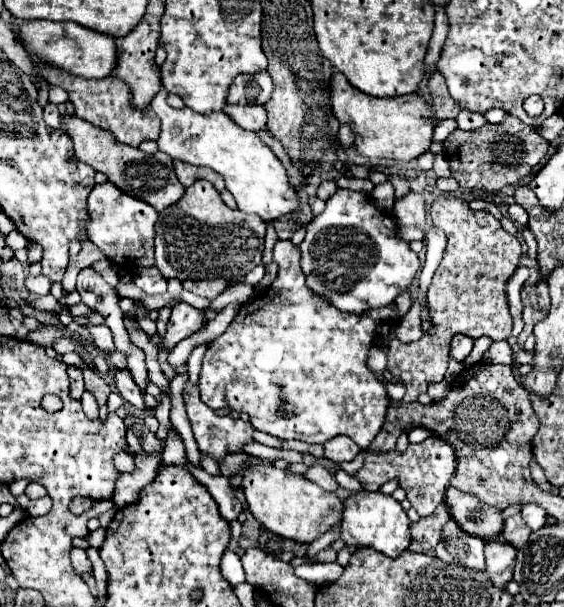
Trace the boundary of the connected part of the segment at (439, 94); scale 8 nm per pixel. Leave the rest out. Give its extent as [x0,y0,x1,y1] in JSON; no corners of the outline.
[429,72,461,122]

